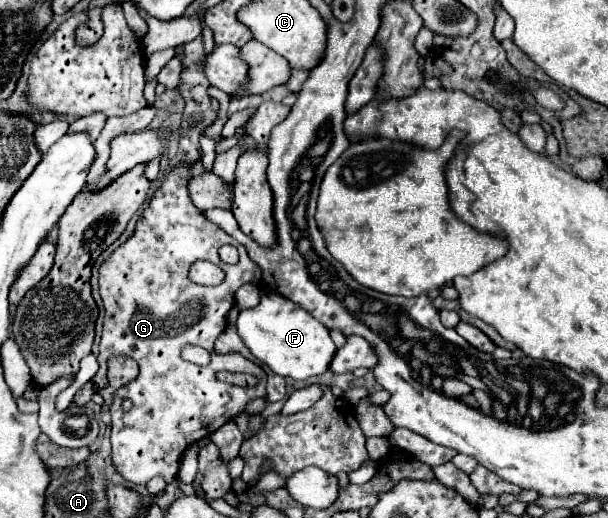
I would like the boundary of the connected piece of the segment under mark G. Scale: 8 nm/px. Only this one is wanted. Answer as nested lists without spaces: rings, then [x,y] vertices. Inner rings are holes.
[[[180,161],[170,169],[170,173],[164,177],[162,185],[152,195],[148,207],[142,211],[142,215],[136,223],[134,235],[124,245],[120,245],[100,267],[100,295],[102,295],[104,307],[106,307],[106,317],[104,317],[104,331],[102,331],[100,353],[98,353],[100,369],[92,381],[98,387],[108,385],[106,361],[110,355],[128,355],[140,365],[140,375],[136,377],[136,381],[116,389],[112,395],[112,405],[110,405],[112,463],[114,463],[116,471],[134,485],[146,485],[152,477],[164,477],[164,481],[170,485],[176,479],[180,459],[190,445],[212,435],[218,427],[228,423],[234,415],[242,413],[242,409],[248,401],[252,401],[256,397],[266,397],[266,373],[262,367],[248,361],[240,353],[218,355],[214,351],[214,341],[228,325],[226,317],[228,317],[230,309],[234,307],[236,289],[244,283],[258,285],[262,279],[262,271],[260,271],[260,267],[256,267],[256,263],[248,257],[246,249],[236,239],[232,239],[224,229],[220,229],[198,207],[192,205],[192,199],[188,195],[188,181],[192,179],[190,169],[192,169],[192,165],[188,161]],[[226,243],[234,245],[240,251],[240,261],[236,265],[226,265],[218,257],[218,249]],[[198,259],[218,265],[226,273],[224,281],[216,287],[202,287],[202,285],[192,283],[188,279],[188,269]],[[186,343],[208,349],[210,363],[206,366],[197,366],[184,361],[181,351]],[[220,371],[250,373],[258,379],[258,385],[236,387],[236,385],[222,383],[216,379],[216,373],[220,373]],[[124,399],[132,401],[130,411],[122,409]]]

